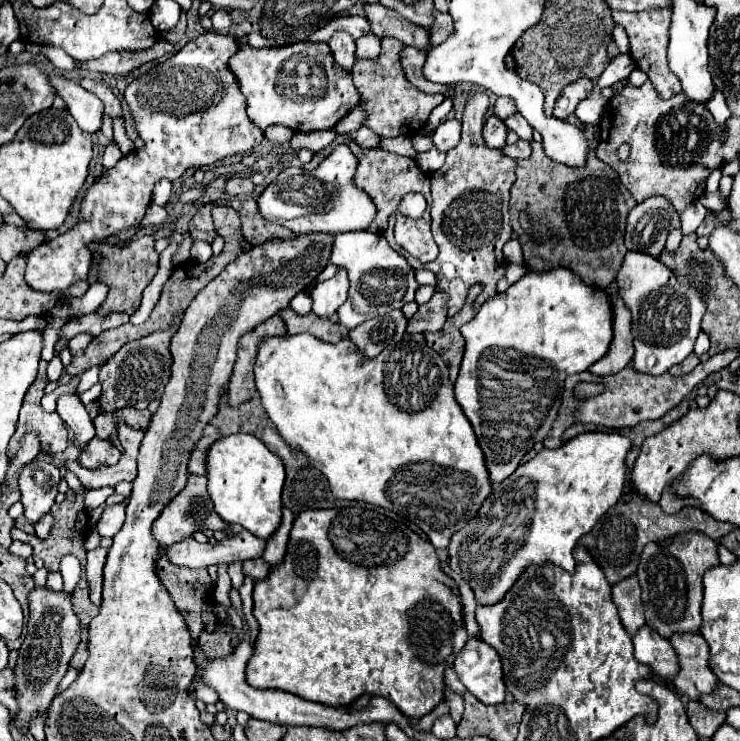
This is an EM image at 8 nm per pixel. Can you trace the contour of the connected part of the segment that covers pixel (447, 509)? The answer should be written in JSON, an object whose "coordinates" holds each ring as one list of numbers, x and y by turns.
{"coordinates":[[285,334,283,338,275,338,275,336,271,338,269,336,257,348,257,358,255,358,253,372,255,372,255,386,257,386,259,396,261,396,261,406,265,408,267,416,275,424,277,432,283,436,285,442,289,442,291,448,299,448,303,454,307,454,313,462,317,462,321,466,321,472,329,480,329,488,331,488,335,498,369,502,369,504,393,510,393,512,405,516,407,520,415,522,427,534,429,542,435,548,447,548,449,540,451,540,451,534,455,530,459,530,467,520,471,520,477,514,483,500,491,494,493,486,489,486,489,476,487,476,487,470,485,470,483,452,477,444,477,438,473,434,473,428,471,428,469,420,465,418,463,410,459,408,459,404,453,396,453,384,449,382,447,364,429,346,417,344,409,336,405,336,401,342,397,342,393,346,385,346,385,350,379,356,365,358,353,346,353,342,349,342,347,338,343,338,337,344,327,344,327,342,321,342,319,338,313,338,311,334,295,334,295,336]]}

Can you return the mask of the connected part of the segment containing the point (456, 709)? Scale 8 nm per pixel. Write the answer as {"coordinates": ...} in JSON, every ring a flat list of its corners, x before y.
{"coordinates":[[445,686,445,694,443,694,445,698,445,702,449,704,449,714,451,714,451,718,455,720,455,722,459,722,461,720,461,714,463,714,463,696,461,694,457,694,455,690,451,690,449,686]]}

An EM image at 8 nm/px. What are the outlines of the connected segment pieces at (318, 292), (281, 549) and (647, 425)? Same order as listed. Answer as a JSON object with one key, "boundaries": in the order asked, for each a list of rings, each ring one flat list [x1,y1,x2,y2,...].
{"boundaries":[[[339,266,337,274,321,284,317,284,311,290,313,296,313,312,317,316,331,316,337,312,337,308,347,300,347,290,349,290,349,280,347,280,347,270]],[[283,506,283,516,281,516,281,524,279,528,273,532,273,536,267,540,267,548,263,554,263,560,269,562,271,566,277,566,283,556,285,556,285,548,287,548,287,540,289,540,289,530,293,526,293,514,289,508]],[[685,402,685,406,683,406,683,404,679,404,677,408,673,408,671,412,667,412,663,418,659,418,659,420,655,420,655,422,641,422,641,424,637,424,637,426,635,426,635,428,631,428,631,430,623,430,621,434,625,434,625,436,631,440,631,450,627,452,625,464,631,468,631,466,635,464,637,456,639,456,641,442,643,442,645,438,649,438,649,436,653,436,653,434,661,432,661,428,669,426,671,422,679,420,687,410,689,410,689,408,687,408,687,402]]]}

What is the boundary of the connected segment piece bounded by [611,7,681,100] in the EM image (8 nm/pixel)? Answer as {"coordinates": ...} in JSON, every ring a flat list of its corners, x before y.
{"coordinates":[[651,8,641,12,623,12,612,10,611,15,615,24,621,24,629,36,629,46,631,46,631,58,635,62,637,68,641,68,651,84,655,86,659,98,669,100,673,98,677,92,681,92,681,84,677,82,677,78,673,78,673,74,669,74,669,66,667,66,667,44,669,44,669,28,671,24,670,8]]}

